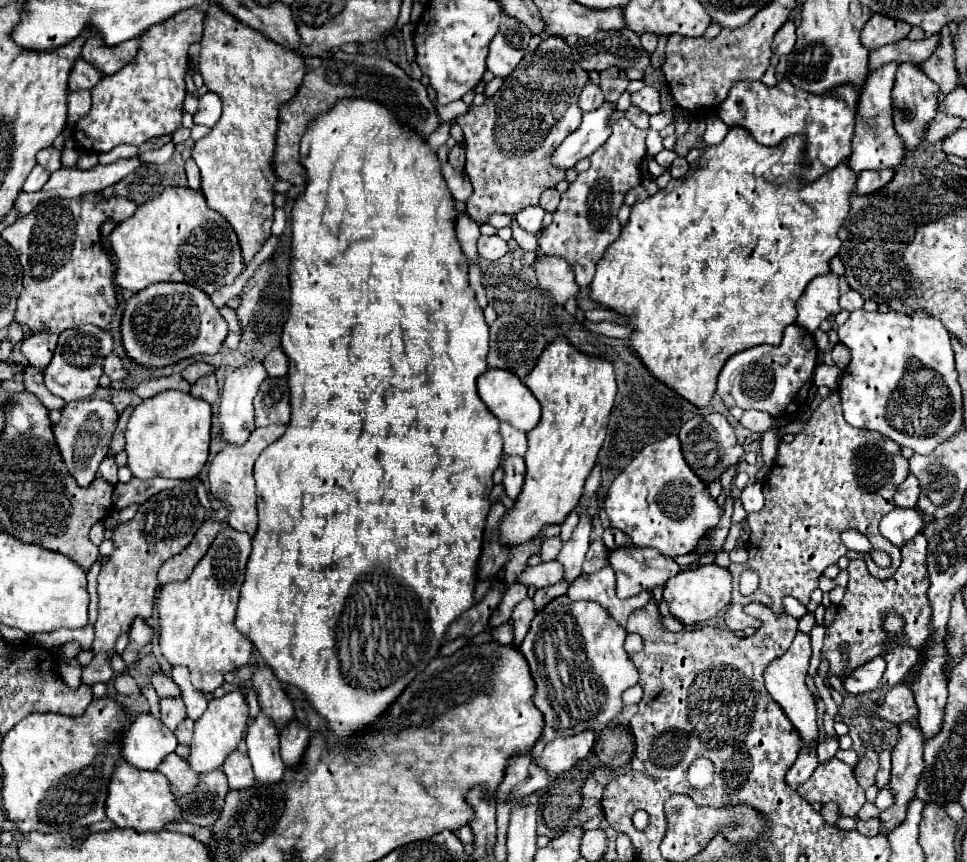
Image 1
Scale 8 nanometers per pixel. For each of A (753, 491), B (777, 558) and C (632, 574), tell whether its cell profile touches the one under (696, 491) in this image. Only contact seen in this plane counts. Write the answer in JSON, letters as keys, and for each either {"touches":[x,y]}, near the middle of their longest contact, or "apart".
{"A":"apart","B":"apart","C":{"touches":[654,548]}}

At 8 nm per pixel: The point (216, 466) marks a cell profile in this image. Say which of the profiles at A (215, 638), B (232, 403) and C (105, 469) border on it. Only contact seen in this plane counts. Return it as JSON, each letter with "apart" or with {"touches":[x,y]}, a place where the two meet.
{"A":{"touches":[239,530]},"B":{"touches":[243,442]},"C":"apart"}

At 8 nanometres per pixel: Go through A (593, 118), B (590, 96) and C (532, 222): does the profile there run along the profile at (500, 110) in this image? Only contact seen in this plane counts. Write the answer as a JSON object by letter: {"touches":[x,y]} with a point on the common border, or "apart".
{"A":{"touches":[562,142]},"B":{"touches":[579,96]},"C":{"touches":[524,207]}}

